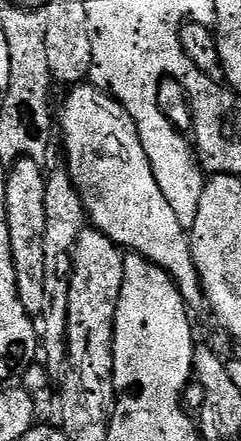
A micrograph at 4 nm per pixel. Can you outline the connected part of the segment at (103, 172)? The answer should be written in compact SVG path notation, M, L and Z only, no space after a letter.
M90 82L72 87L68 92L71 93L64 98L63 109L57 112L57 128L60 133L63 131L63 148L67 151L65 164L72 183L79 191L90 223L119 245L120 249L136 256L144 256L158 268L164 268L178 286L184 304L202 305L203 288L199 284L199 271L191 257L191 241L153 178L149 160L145 158L145 150L135 130L136 121L129 118L123 107L108 92L102 92Z

